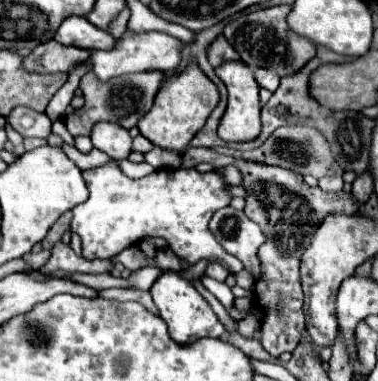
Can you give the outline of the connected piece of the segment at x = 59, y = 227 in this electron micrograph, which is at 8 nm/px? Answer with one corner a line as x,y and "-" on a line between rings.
66,211
66,213
64,213
64,215
62,215
62,217
60,217
52,227
50,227
48,235
46,235
44,241
42,241
42,247
44,247
44,249
52,249
52,245
60,241
62,233
68,231
68,227
70,227
70,217
72,217
72,213

